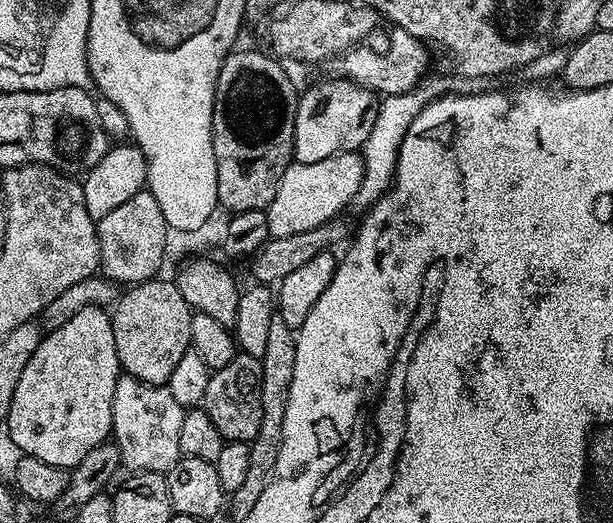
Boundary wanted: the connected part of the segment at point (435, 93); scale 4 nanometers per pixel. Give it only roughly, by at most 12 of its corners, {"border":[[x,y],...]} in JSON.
{"border":[[441,89],[382,97],[353,201],[370,208],[395,178],[409,126]]}

